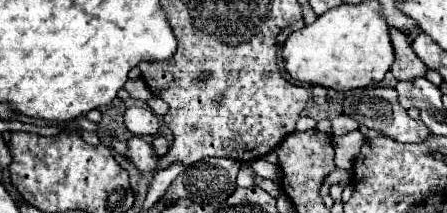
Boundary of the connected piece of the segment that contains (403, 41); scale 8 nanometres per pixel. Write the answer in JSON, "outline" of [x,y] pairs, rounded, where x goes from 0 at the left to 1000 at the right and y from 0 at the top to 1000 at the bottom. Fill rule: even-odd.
{"outline":[[[870,131],[870,160],[875,160],[879,225],[884,225],[884,291],[875,310],[875,347],[888,376],[924,376],[928,357],[951,357],[955,319],[933,272],[933,254],[924,244],[919,188],[902,150],[893,150],[884,131]]]}

